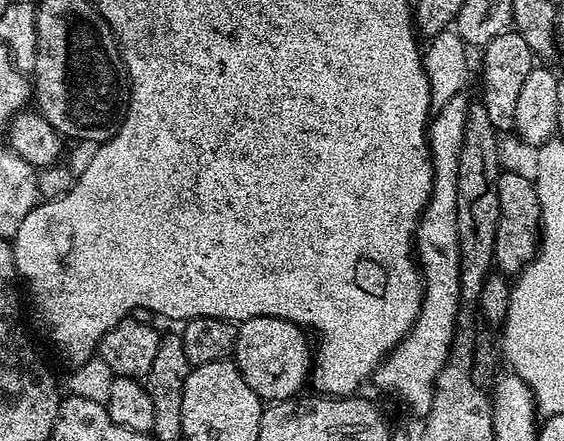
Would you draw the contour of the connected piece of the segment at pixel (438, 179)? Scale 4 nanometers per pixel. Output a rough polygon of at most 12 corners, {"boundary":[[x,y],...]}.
{"boundary":[[469,98],[428,123],[418,319],[374,374],[427,415],[460,313],[458,155]]}

